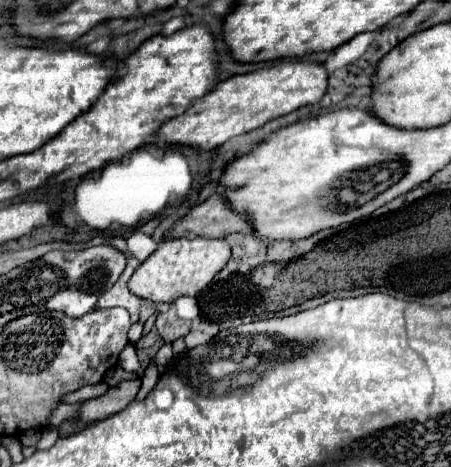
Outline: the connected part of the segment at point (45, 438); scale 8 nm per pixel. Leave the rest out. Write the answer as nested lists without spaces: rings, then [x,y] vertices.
[[[45,428],[42,431],[41,438],[37,443],[37,450],[46,450],[51,448],[59,438],[56,428]]]

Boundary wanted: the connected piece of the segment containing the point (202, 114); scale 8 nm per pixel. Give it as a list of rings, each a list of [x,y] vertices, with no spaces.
[[[279,62],[267,68],[259,68],[249,74],[239,74],[219,82],[207,96],[193,100],[191,108],[175,120],[167,120],[159,132],[155,132],[157,146],[189,146],[195,150],[211,150],[225,144],[229,138],[251,132],[265,122],[285,116],[305,104],[315,104],[327,92],[327,72],[321,64],[309,62]]]

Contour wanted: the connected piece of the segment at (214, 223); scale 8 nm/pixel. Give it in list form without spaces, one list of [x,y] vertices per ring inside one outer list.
[[[221,194],[209,196],[203,204],[191,208],[181,220],[177,220],[165,238],[225,238],[233,232],[249,232],[251,224],[235,214]]]

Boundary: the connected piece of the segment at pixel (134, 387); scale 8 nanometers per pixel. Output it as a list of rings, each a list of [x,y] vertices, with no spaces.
[[[127,380],[121,382],[113,388],[109,388],[107,394],[93,398],[93,400],[85,400],[81,406],[81,416],[73,418],[73,422],[95,422],[95,420],[105,420],[107,416],[113,416],[117,412],[121,412],[123,408],[127,408],[129,402],[135,400],[137,392],[141,388],[141,380]]]

